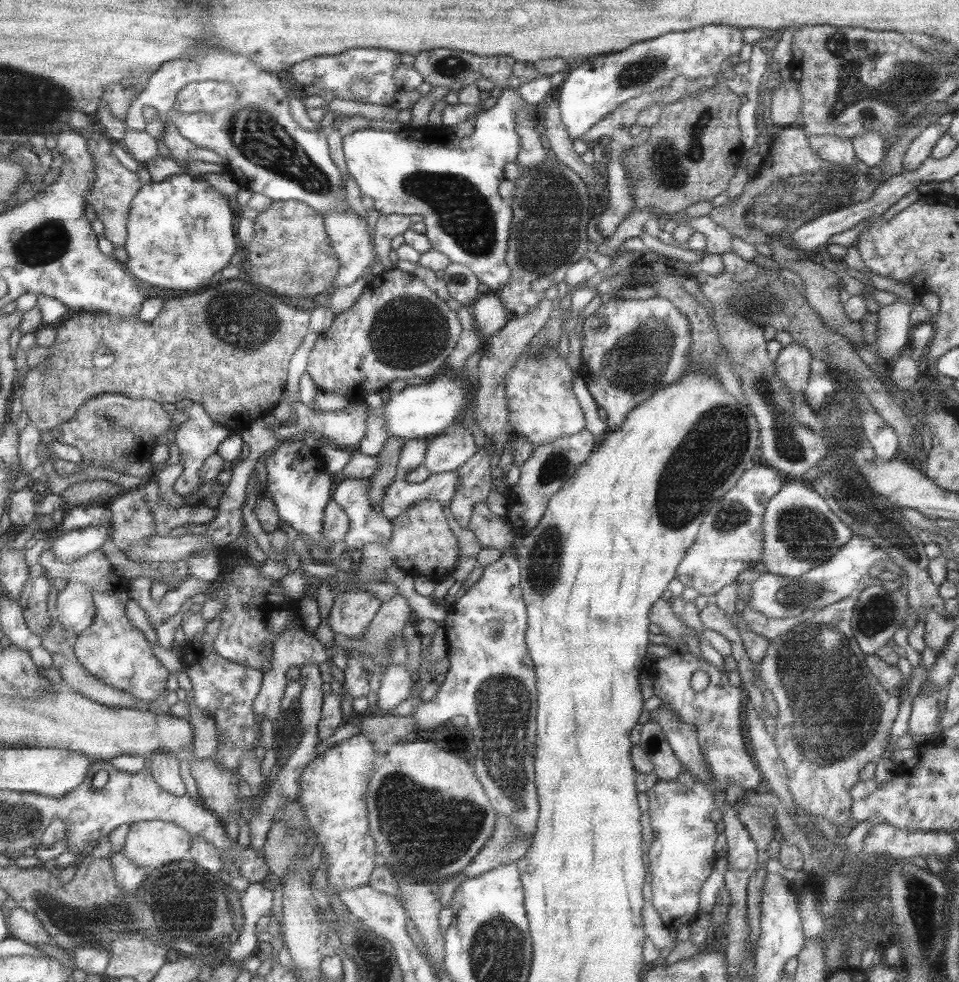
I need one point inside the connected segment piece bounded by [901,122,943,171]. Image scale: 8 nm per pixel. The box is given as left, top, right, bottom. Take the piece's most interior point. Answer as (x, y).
(918, 149)

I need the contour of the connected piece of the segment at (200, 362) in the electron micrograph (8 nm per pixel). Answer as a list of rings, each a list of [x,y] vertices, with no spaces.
[[[227,280],[227,282],[221,282],[217,288],[201,290],[199,294],[187,294],[185,298],[164,302],[159,316],[153,322],[144,323],[139,314],[136,314],[133,318],[120,318],[120,316],[113,317],[110,314],[79,312],[74,317],[55,326],[57,333],[55,342],[49,346],[49,356],[35,367],[29,367],[22,383],[23,388],[21,387],[19,390],[21,391],[22,406],[28,414],[28,422],[35,426],[39,433],[45,431],[49,433],[56,426],[72,421],[76,417],[80,406],[101,394],[119,393],[134,399],[153,399],[171,408],[177,400],[191,399],[202,404],[215,422],[224,424],[233,432],[242,432],[242,430],[248,429],[256,420],[271,414],[272,410],[275,410],[277,404],[281,402],[281,398],[285,394],[287,378],[289,378],[291,356],[299,350],[305,336],[310,333],[311,318],[311,310],[305,310],[300,306],[295,307],[291,301],[287,302],[284,298],[269,294],[265,289],[253,286],[253,283],[247,286],[241,280]]]

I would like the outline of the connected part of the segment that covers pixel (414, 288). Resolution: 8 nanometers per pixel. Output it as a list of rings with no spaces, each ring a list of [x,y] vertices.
[[[394,268],[377,275],[372,280],[371,284],[366,286],[357,302],[354,303],[352,307],[339,313],[335,317],[330,330],[326,330],[318,336],[316,344],[312,348],[309,359],[307,360],[307,372],[319,390],[340,394],[341,396],[348,398],[350,402],[365,402],[365,396],[367,396],[367,394],[381,392],[392,382],[397,380],[403,381],[407,380],[407,378],[415,377],[430,379],[439,374],[439,372],[443,371],[447,366],[448,358],[457,347],[462,332],[463,326],[458,317],[457,311],[455,312],[451,310],[451,308],[447,306],[446,300],[439,298],[437,294],[429,290],[429,288],[425,286],[425,282],[421,282],[415,274],[407,274],[407,272],[403,272],[403,270],[397,270]]]

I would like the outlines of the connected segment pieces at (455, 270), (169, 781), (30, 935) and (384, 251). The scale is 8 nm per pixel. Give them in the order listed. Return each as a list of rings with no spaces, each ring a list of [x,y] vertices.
[[[452,263],[445,271],[443,280],[449,295],[462,305],[470,306],[479,297],[479,282],[464,265]]]
[[[161,752],[150,760],[152,775],[160,783],[160,787],[178,797],[187,794],[185,782],[181,778],[181,764],[179,764],[181,758],[171,753]]]
[[[16,906],[7,911],[11,936],[26,943],[54,944],[51,933],[43,926],[43,923],[35,914]]]
[[[382,214],[376,222],[374,232],[374,243],[376,244],[376,255],[387,259],[391,248],[391,242],[395,236],[405,234],[411,229],[413,222],[411,218],[403,214]]]

